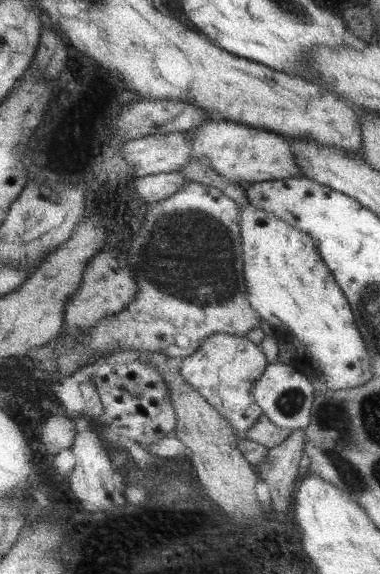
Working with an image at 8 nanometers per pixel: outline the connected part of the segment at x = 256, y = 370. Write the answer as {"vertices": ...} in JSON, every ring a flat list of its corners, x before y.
{"vertices":[[229,333,209,335,190,357,182,358,180,375,204,398,242,438,263,414,251,389,262,377,268,359,260,344,246,336]]}

